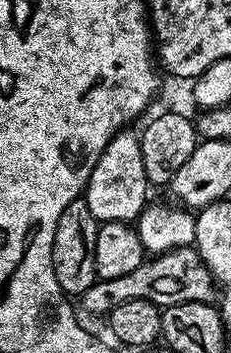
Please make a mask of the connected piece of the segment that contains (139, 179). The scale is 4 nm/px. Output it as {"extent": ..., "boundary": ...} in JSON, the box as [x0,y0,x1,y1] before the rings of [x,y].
{"extent":[83,128,150,223],"boundary":[[[124,128],[115,133],[112,140],[109,141],[108,147],[105,148],[100,159],[92,169],[92,175],[83,192],[83,200],[88,203],[88,209],[92,212],[94,218],[99,223],[125,221],[127,223],[137,220],[149,202],[148,191],[150,184],[144,171],[143,152],[140,149],[141,138],[139,134],[131,128]]]}

